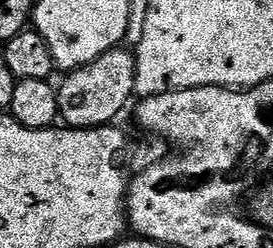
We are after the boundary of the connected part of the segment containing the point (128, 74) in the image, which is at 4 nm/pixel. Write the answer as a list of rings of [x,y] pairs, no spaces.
[[[119,46],[117,48],[110,48],[104,54],[100,54],[100,58],[96,58],[96,62],[88,62],[88,66],[84,66],[83,68],[77,68],[75,72],[69,73],[65,77],[66,81],[63,84],[59,83],[57,85],[58,90],[58,115],[60,117],[61,123],[65,125],[67,128],[100,128],[103,126],[110,126],[115,123],[114,120],[118,115],[121,114],[122,111],[126,108],[126,103],[129,102],[130,99],[133,101],[135,99],[136,93],[134,87],[136,86],[136,74],[138,70],[136,68],[136,62],[134,61],[134,52],[128,50],[125,52],[125,47]]]

